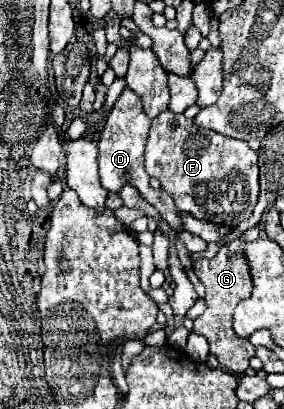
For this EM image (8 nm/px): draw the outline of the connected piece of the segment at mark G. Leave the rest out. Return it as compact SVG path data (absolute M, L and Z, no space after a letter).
M221 247L213 259L201 259L199 265L193 265L193 271L205 285L207 293L205 295L207 309L201 317L195 319L193 331L209 341L209 351L217 357L221 369L225 369L227 373L245 373L249 369L251 357L255 357L255 347L233 333L233 309L241 299L247 299L253 289L245 257L239 253L227 259L227 247Z

